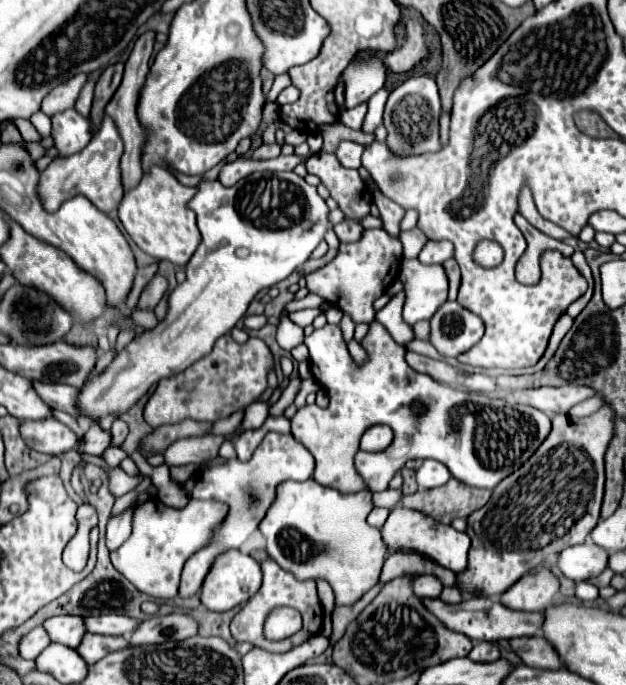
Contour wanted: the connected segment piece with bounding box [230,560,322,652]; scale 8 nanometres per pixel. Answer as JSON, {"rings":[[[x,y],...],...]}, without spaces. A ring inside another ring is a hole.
{"rings":[[[266,560],[260,566],[262,566],[264,580],[262,580],[262,586],[260,586],[258,594],[254,594],[248,600],[248,604],[234,616],[234,620],[230,624],[230,632],[232,632],[234,640],[236,642],[252,642],[254,646],[264,648],[268,652],[284,652],[284,650],[290,650],[292,646],[298,646],[300,642],[304,642],[304,638],[310,638],[312,634],[318,634],[320,626],[322,626],[322,604],[320,604],[318,594],[316,594],[316,582],[314,580],[298,580],[292,572],[282,570],[274,560]],[[276,606],[290,606],[290,608],[294,608],[302,614],[302,620],[304,620],[302,630],[292,634],[288,640],[268,640],[264,636],[266,616]]]}

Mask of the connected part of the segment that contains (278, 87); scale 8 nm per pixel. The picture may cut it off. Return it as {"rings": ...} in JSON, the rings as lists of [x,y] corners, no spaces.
{"rings":[[[282,74],[282,76],[276,76],[276,80],[274,80],[274,86],[272,86],[272,90],[268,92],[268,98],[274,102],[276,100],[276,96],[286,88],[290,84],[290,76],[288,74]]]}

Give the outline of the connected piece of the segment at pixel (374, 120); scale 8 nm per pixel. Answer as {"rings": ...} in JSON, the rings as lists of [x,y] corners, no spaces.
{"rings":[[[382,88],[368,100],[368,114],[366,114],[366,120],[364,120],[364,126],[362,126],[364,132],[374,132],[378,126],[382,126],[386,98],[388,98],[388,92]]]}

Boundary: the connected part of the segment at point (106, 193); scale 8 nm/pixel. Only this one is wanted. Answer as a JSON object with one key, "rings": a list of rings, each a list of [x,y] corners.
{"rings":[[[104,116],[100,128],[96,130],[94,138],[90,140],[90,144],[84,150],[80,150],[72,156],[62,156],[60,160],[54,158],[50,162],[50,166],[42,172],[40,194],[44,194],[44,206],[48,206],[48,210],[56,210],[56,206],[60,206],[60,202],[64,202],[76,194],[82,194],[102,212],[116,210],[120,196],[124,194],[122,172],[120,172],[122,152],[124,152],[124,142],[120,138],[118,126],[110,116]]]}

